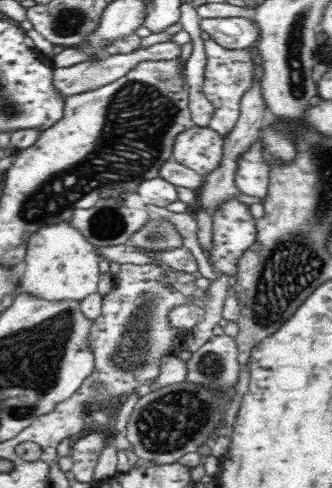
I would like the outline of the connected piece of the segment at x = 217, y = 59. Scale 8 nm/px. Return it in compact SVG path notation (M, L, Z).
M208 36L204 37L203 47L206 55L203 91L214 107L209 127L225 140L235 129L237 119L241 115L241 99L247 95L247 91L251 91L251 87L255 83L255 60L253 60L253 52L249 48L225 48Z

